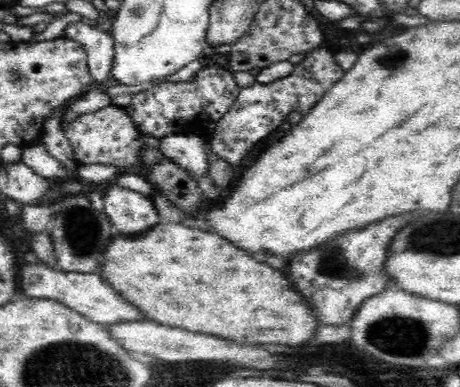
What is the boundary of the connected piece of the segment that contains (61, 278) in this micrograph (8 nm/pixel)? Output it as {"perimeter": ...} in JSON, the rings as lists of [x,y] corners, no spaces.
{"perimeter":[[[25,264],[21,266],[21,288],[27,296],[33,298],[51,299],[63,303],[71,310],[102,325],[117,324],[117,322],[131,322],[131,320],[143,320],[143,314],[131,306],[127,300],[121,298],[119,292],[113,290],[113,286],[104,280],[99,273],[81,273],[54,271],[43,264]]]}

